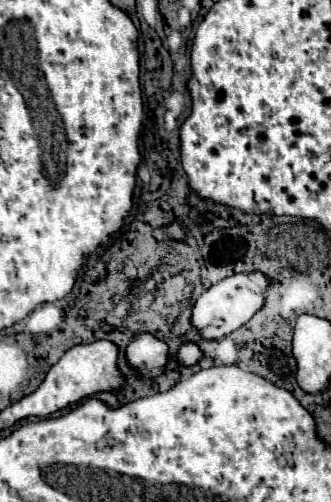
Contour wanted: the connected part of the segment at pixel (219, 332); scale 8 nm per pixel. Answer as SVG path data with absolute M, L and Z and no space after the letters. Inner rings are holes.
M249 272L249 274L231 274L227 278L223 278L221 282L217 282L215 286L211 286L205 294L201 294L195 302L195 308L193 308L193 326L197 330L201 330L201 336L203 338L221 338L221 336L227 336L231 334L233 330L241 328L245 322L249 322L265 304L265 290L273 284L273 278L269 278L267 274L263 272ZM249 282L257 284L259 286L259 292L257 294L251 294L251 288L247 286Z

